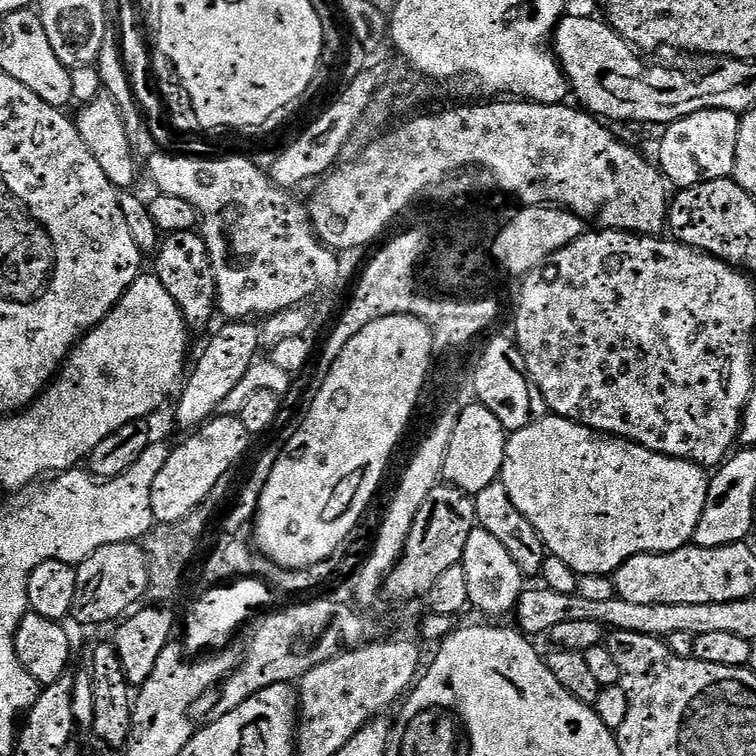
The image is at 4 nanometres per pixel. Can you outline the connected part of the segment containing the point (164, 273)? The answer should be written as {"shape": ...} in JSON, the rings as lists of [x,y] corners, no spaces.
{"shape":[[[199,231],[174,232],[163,237],[154,256],[154,275],[162,282],[162,286],[166,286],[166,294],[174,298],[185,325],[192,330],[206,327],[211,322],[212,315],[215,317],[218,312],[216,279],[208,246],[209,241]]]}

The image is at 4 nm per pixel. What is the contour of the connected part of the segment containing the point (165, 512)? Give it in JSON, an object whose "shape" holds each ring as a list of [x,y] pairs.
{"shape":[[[216,414],[187,438],[189,440],[172,448],[170,458],[166,458],[166,466],[162,466],[158,478],[154,478],[150,506],[161,524],[177,523],[194,511],[214,489],[218,478],[233,471],[232,463],[247,450],[250,443],[248,431],[246,426],[242,426],[239,415]]]}

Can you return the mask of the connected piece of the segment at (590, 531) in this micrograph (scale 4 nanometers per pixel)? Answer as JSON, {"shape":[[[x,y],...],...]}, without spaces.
{"shape":[[[544,414],[544,417],[533,419],[531,424],[522,430],[511,433],[508,436],[506,446],[506,471],[502,476],[502,483],[510,494],[514,506],[526,516],[533,524],[534,530],[544,541],[544,547],[551,555],[562,558],[566,566],[570,566],[581,576],[612,576],[630,558],[659,554],[661,552],[673,552],[679,548],[689,547],[693,543],[698,518],[702,518],[702,510],[706,506],[706,494],[708,493],[709,473],[699,464],[692,464],[689,460],[670,458],[666,454],[658,454],[654,450],[646,450],[646,446],[636,444],[633,440],[622,440],[618,436],[610,436],[603,432],[595,432],[592,428],[578,423],[576,420],[567,420],[561,416]]]}

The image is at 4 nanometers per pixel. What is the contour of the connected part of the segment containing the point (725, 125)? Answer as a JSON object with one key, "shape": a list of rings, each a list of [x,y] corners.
{"shape":[[[698,110],[698,114],[690,114],[678,122],[667,125],[663,129],[664,137],[660,140],[660,160],[658,159],[658,167],[664,173],[664,179],[677,189],[693,188],[702,182],[729,179],[734,170],[739,129],[740,116],[730,110]]]}

